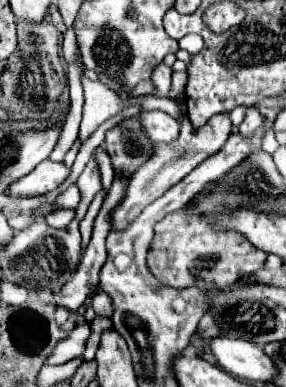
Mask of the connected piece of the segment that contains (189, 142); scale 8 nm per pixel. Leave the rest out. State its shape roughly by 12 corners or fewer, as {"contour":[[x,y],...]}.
{"contour":[[228,113],[156,143],[114,211],[124,229],[230,137]]}

